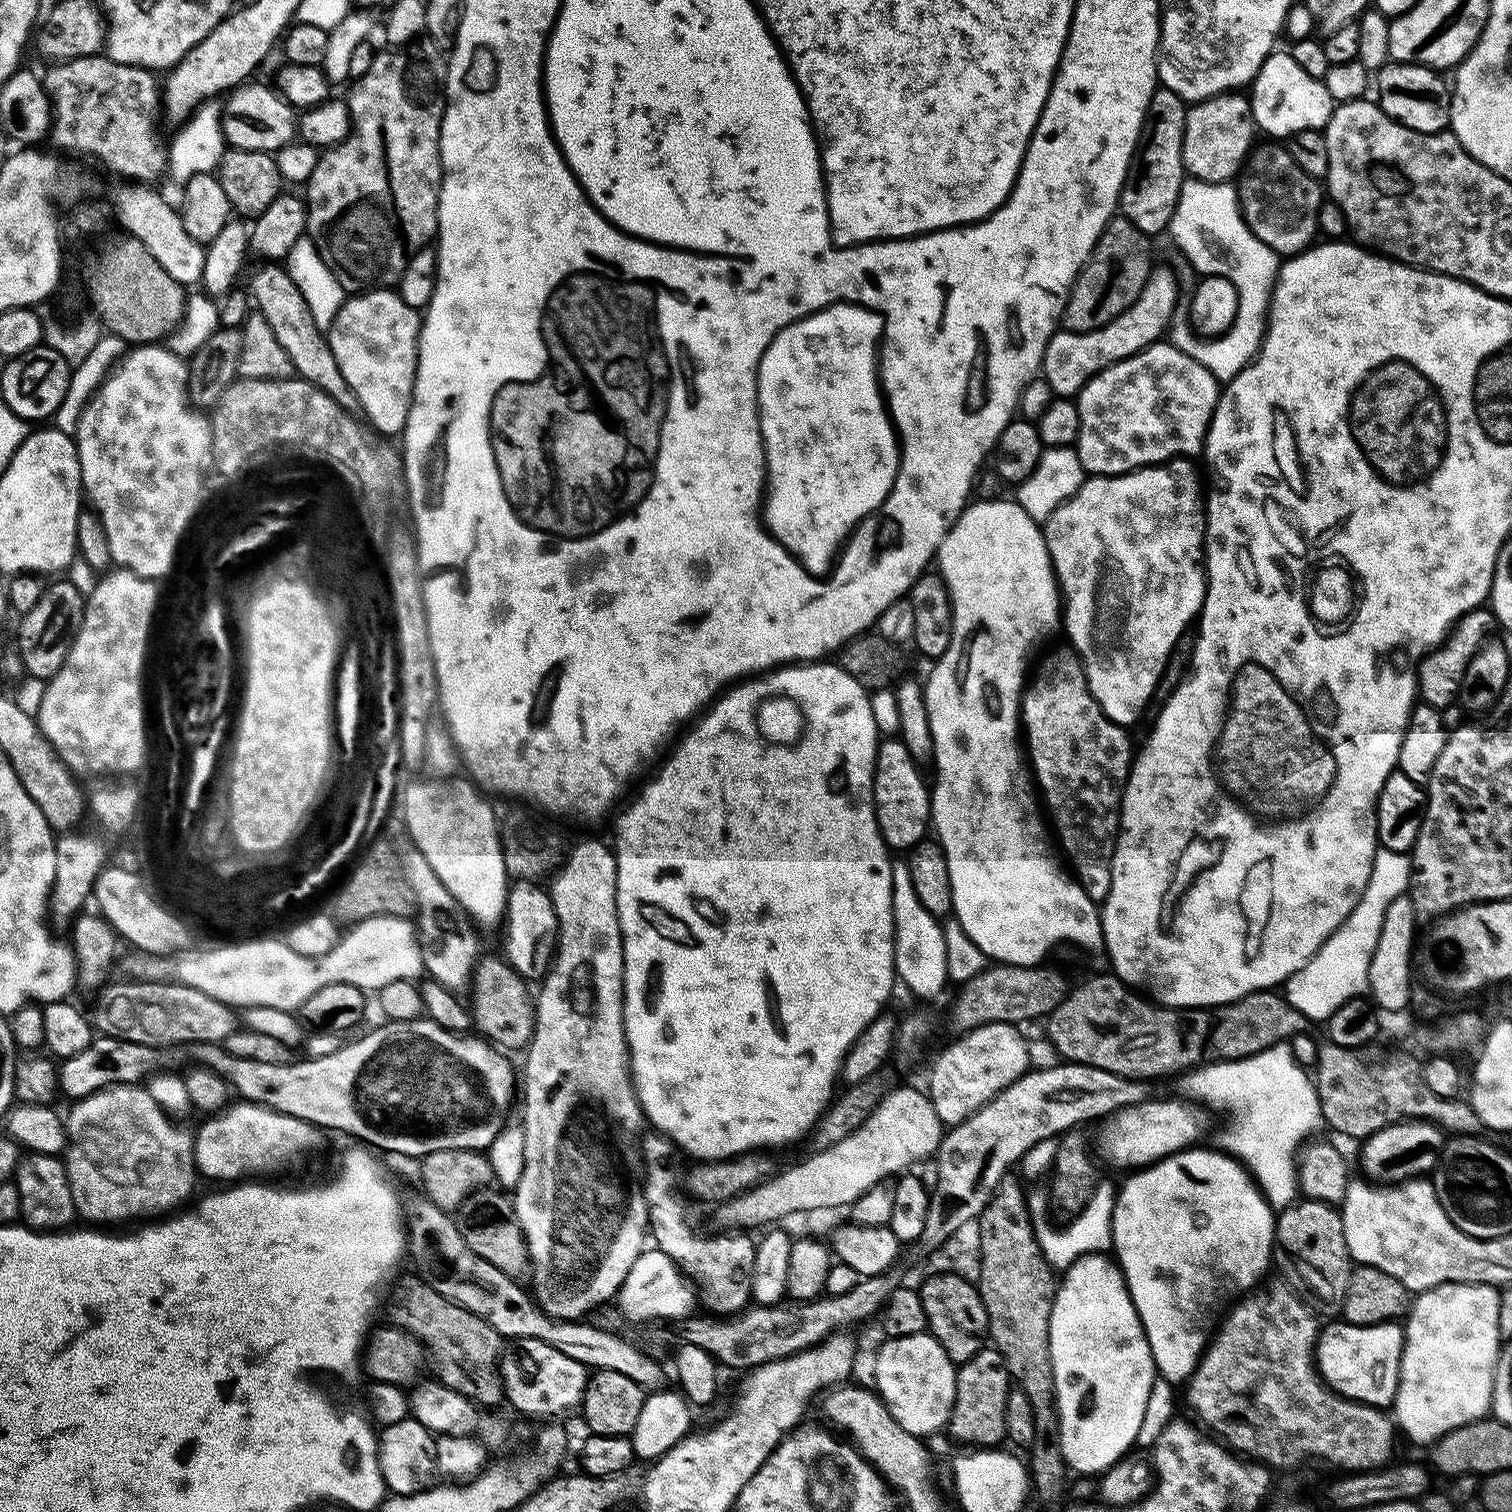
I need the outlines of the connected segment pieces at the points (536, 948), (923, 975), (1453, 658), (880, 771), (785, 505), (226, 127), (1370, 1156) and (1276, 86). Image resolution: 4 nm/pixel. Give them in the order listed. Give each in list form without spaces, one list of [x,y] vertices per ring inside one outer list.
[[[516,882],[508,889],[508,901],[504,907],[504,949],[512,969],[525,981],[536,982],[547,972],[550,961],[554,956],[556,946],[556,915],[552,905],[551,895],[544,892],[532,882]]]
[[[896,862],[892,865],[892,909],[894,910],[894,962],[899,983],[905,984],[916,996],[932,1000],[944,984],[949,983],[947,974],[946,938],[941,921],[918,902],[914,882],[910,882],[907,863]]]
[[[1484,606],[1472,612],[1465,612],[1456,621],[1452,631],[1448,633],[1448,639],[1439,648],[1432,649],[1416,669],[1418,696],[1423,703],[1441,710],[1447,710],[1451,704],[1457,703],[1466,666],[1470,666],[1470,660],[1474,658],[1476,651],[1483,646],[1485,640],[1489,639],[1491,632],[1488,631],[1491,628],[1494,628],[1494,617]]]
[[[884,738],[879,741],[872,789],[880,836],[889,849],[911,850],[929,835],[932,801],[929,785],[924,785],[920,772],[922,772],[921,765],[916,763],[910,750],[906,750],[906,746],[899,738]]]
[[[840,301],[836,304],[826,306],[822,310],[818,310],[809,316],[803,316],[798,322],[791,323],[775,335],[771,340],[770,346],[763,352],[763,356],[759,362],[759,370],[756,375],[756,407],[760,409],[760,436],[764,440],[764,467],[766,469],[766,489],[768,493],[763,493],[762,496],[762,519],[765,528],[768,529],[768,535],[773,536],[777,542],[783,546],[790,553],[794,559],[802,565],[808,573],[817,578],[824,578],[831,573],[847,539],[852,535],[852,531],[858,527],[862,521],[868,517],[871,512],[876,511],[877,508],[882,506],[882,502],[892,492],[892,487],[896,481],[896,475],[900,469],[900,437],[896,435],[896,425],[892,423],[892,418],[888,410],[888,405],[884,399],[884,393],[880,386],[880,370],[879,370],[879,343],[883,339],[884,334],[884,317],[863,305],[853,304],[852,301]]]
[[[246,82],[227,93],[220,113],[220,125],[225,141],[242,150],[258,150],[275,154],[278,149],[293,143],[298,136],[298,112],[275,87]]]
[[[1425,1120],[1391,1124],[1363,1141],[1363,1175],[1374,1182],[1393,1184],[1431,1173],[1439,1163],[1440,1149],[1445,1140],[1443,1131]]]
[[[1274,50],[1262,62],[1258,74],[1250,85],[1252,113],[1256,127],[1268,138],[1289,138],[1300,131],[1322,130],[1332,117],[1334,101],[1323,80],[1310,78],[1298,62],[1294,62],[1291,51]]]

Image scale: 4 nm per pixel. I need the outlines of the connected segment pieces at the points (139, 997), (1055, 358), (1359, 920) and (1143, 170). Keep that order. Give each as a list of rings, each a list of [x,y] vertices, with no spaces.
[[[170,980],[133,981],[112,982],[101,989],[102,998],[92,1013],[93,1025],[99,1033],[160,1050],[170,1044],[220,1044],[239,1025],[239,1017],[231,1007],[194,987]]]
[[[1153,267],[1146,286],[1142,286],[1142,294],[1114,322],[1102,326],[1093,332],[1069,332],[1057,330],[1052,333],[1050,342],[1046,346],[1042,375],[1046,382],[1050,382],[1053,397],[1072,398],[1077,392],[1090,382],[1102,370],[1122,362],[1126,358],[1136,356],[1144,348],[1157,343],[1160,336],[1169,331],[1173,323],[1172,315],[1176,312],[1176,299],[1180,292],[1176,289],[1176,276],[1168,268]]]
[[[1377,847],[1370,882],[1366,882],[1366,890],[1358,906],[1350,910],[1338,930],[1334,930],[1334,934],[1330,934],[1328,941],[1316,951],[1310,962],[1306,962],[1302,973],[1304,992],[1308,996],[1320,996],[1325,1013],[1338,1010],[1340,1004],[1363,997],[1368,992],[1370,958],[1374,954],[1374,946],[1378,946],[1378,934],[1382,930],[1386,906],[1394,898],[1407,893],[1411,873],[1412,862],[1405,853]]]
[[[1163,86],[1157,87],[1156,93],[1150,98],[1148,115],[1144,117],[1144,130],[1140,140],[1136,143],[1136,152],[1128,167],[1124,185],[1120,191],[1119,211],[1127,220],[1134,222],[1138,230],[1142,230],[1149,238],[1156,238],[1160,231],[1164,232],[1169,227],[1175,207],[1178,206],[1179,192],[1182,190],[1186,179],[1184,163],[1182,162],[1182,138],[1186,130],[1186,102],[1174,90]]]

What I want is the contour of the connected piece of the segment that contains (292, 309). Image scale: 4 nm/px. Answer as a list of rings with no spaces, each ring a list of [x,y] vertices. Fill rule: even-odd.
[[[266,262],[262,267],[256,269],[248,280],[246,290],[251,301],[258,306],[257,311],[270,323],[274,336],[281,343],[286,354],[290,355],[293,371],[304,380],[318,386],[324,393],[330,394],[332,398],[347,412],[357,413],[359,404],[357,396],[349,388],[341,374],[341,368],[329,350],[327,341],[313,320],[309,306],[298,290],[297,284],[281,265]]]

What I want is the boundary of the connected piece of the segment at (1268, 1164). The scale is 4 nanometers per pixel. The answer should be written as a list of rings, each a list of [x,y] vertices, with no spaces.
[[[1283,1042],[1238,1060],[1204,1063],[1185,1071],[1178,1080],[1181,1090],[1185,1092],[1181,1093],[1189,1101],[1199,1102],[1204,1106],[1213,1104],[1216,1108],[1233,1112],[1232,1125],[1221,1134],[1219,1147],[1248,1169],[1260,1191],[1276,1210],[1286,1208],[1297,1199],[1298,1153],[1305,1141],[1315,1137],[1319,1133],[1316,1131],[1324,1124],[1324,1116],[1320,1113],[1320,1095],[1316,1092],[1315,1083],[1310,1079],[1309,1073],[1307,1076],[1304,1072],[1307,1071],[1293,1060],[1291,1047]]]

